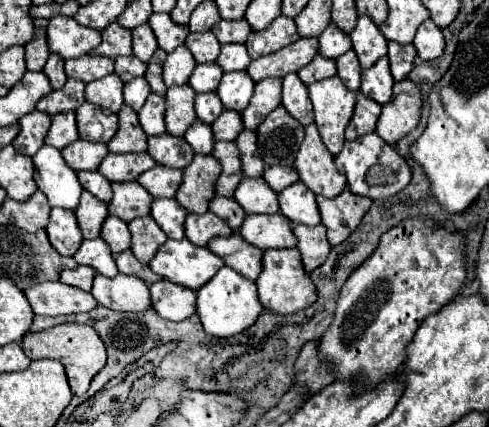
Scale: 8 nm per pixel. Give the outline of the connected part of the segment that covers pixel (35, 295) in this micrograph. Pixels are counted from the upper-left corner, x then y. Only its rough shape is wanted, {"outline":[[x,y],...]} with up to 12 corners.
{"outline":[[61,281],[25,291],[37,315],[91,311],[91,293]]}

